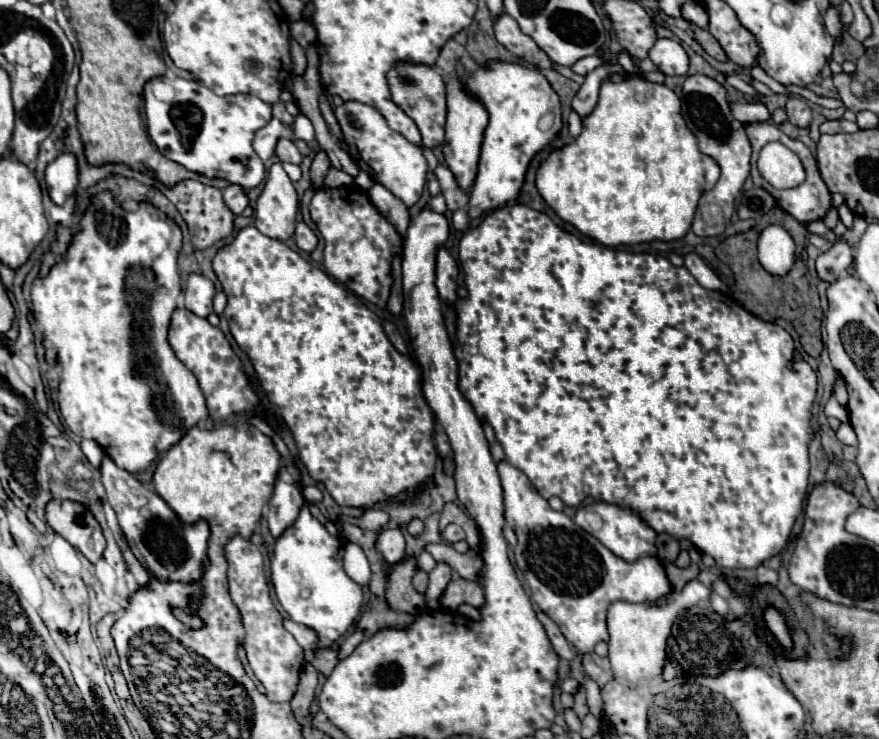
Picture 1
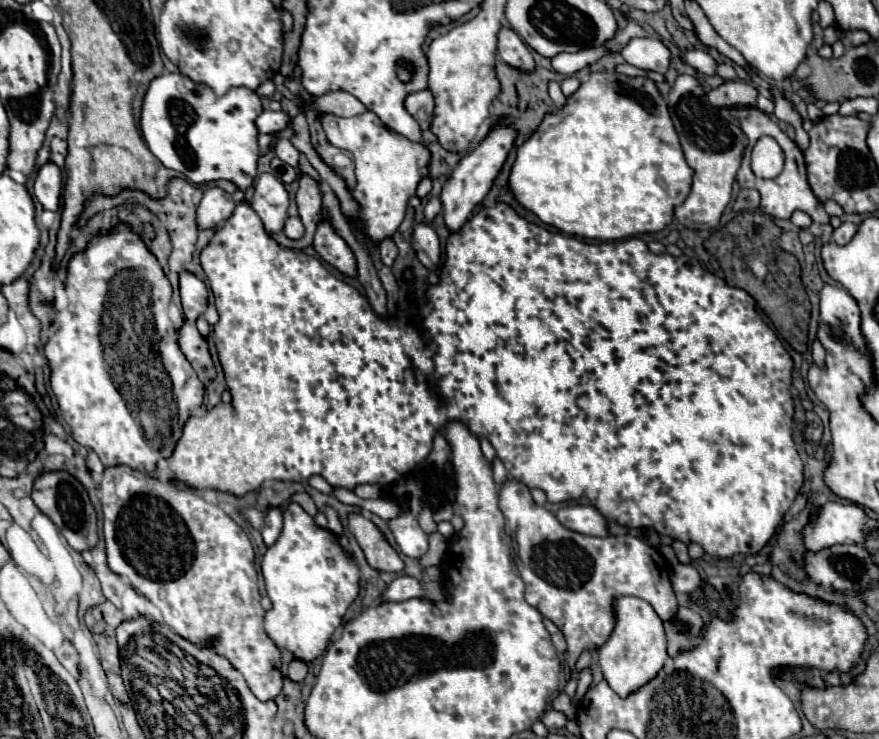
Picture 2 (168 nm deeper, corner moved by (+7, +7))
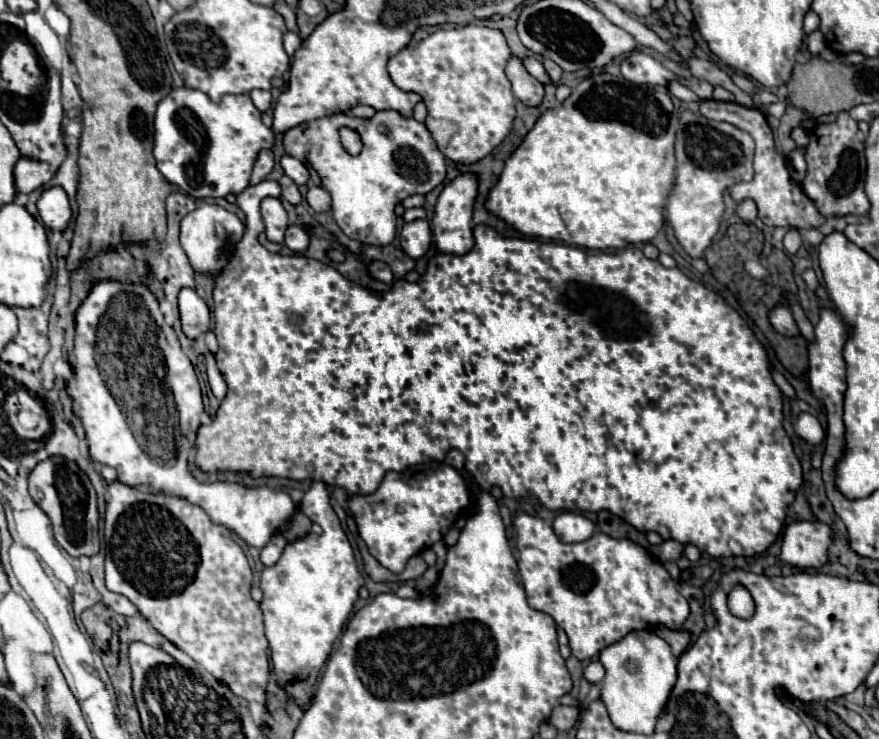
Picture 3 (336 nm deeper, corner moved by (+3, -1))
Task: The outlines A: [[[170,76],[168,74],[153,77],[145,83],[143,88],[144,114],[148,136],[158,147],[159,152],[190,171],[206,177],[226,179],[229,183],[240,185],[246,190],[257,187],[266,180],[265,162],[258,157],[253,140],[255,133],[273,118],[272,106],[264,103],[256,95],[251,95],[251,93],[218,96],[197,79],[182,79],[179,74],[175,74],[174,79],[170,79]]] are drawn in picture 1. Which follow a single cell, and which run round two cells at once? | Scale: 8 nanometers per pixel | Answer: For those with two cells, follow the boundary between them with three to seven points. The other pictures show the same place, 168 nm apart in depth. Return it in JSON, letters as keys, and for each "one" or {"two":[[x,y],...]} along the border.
{"A":"one"}

